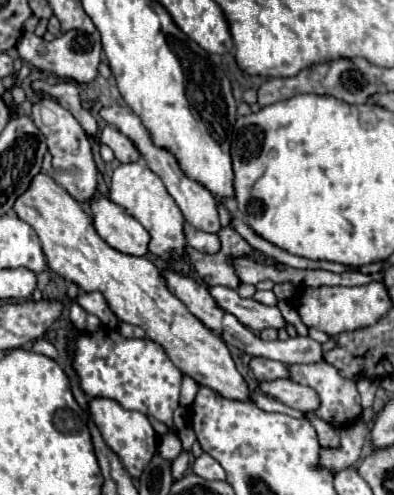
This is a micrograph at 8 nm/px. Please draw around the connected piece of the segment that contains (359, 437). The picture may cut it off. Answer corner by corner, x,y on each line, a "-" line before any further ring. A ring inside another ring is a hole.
353,421
351,425
341,429
339,447
321,447
319,463
331,473
339,473
339,469
353,467
361,457
361,447
367,437
367,425
363,421

